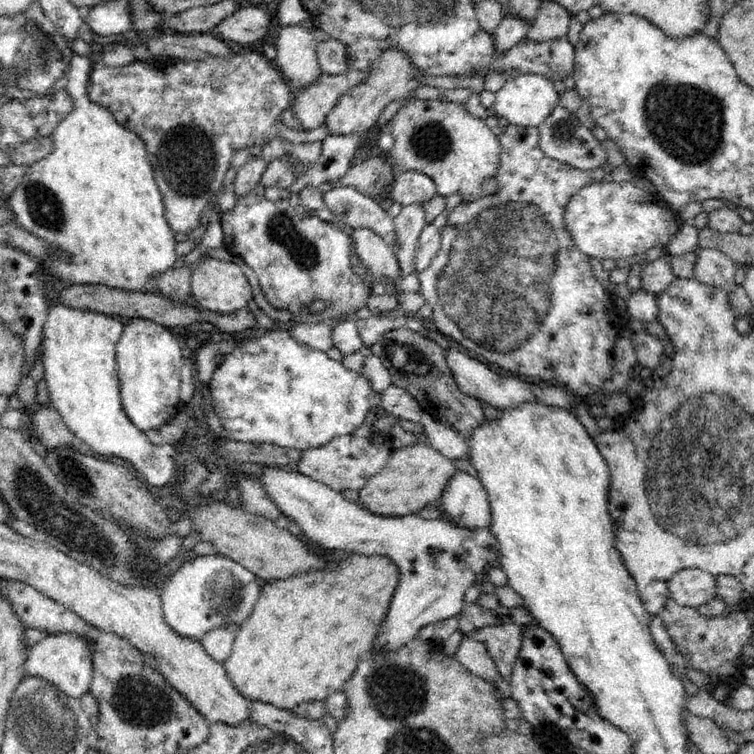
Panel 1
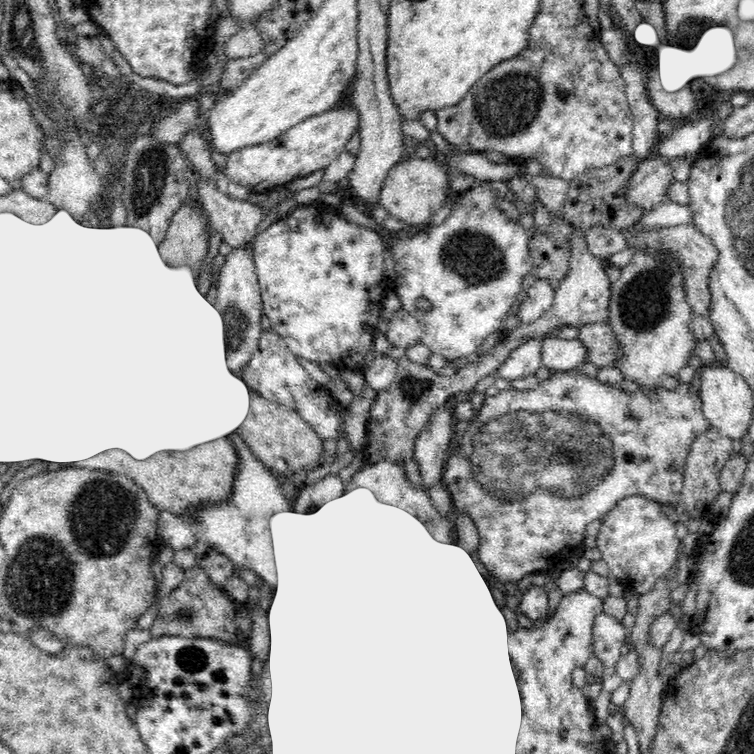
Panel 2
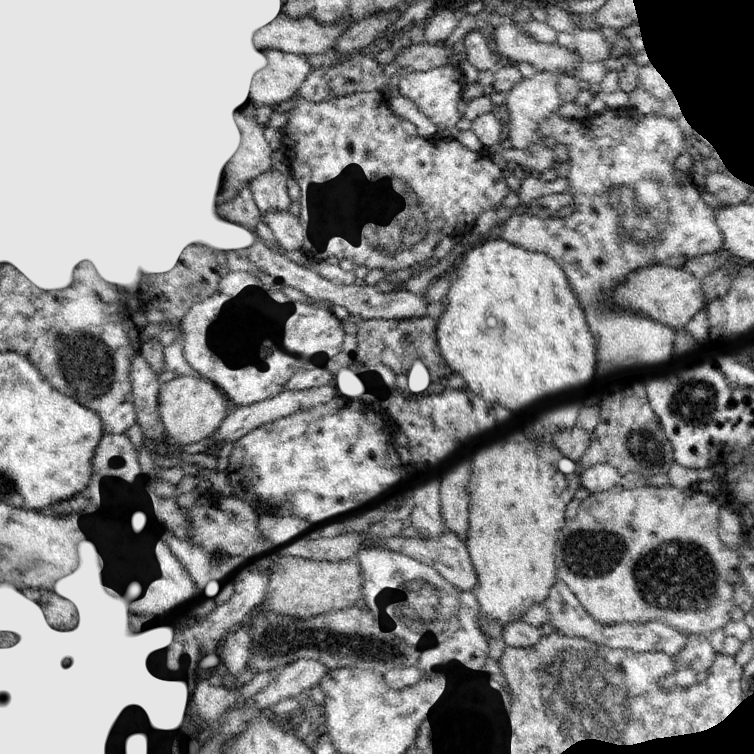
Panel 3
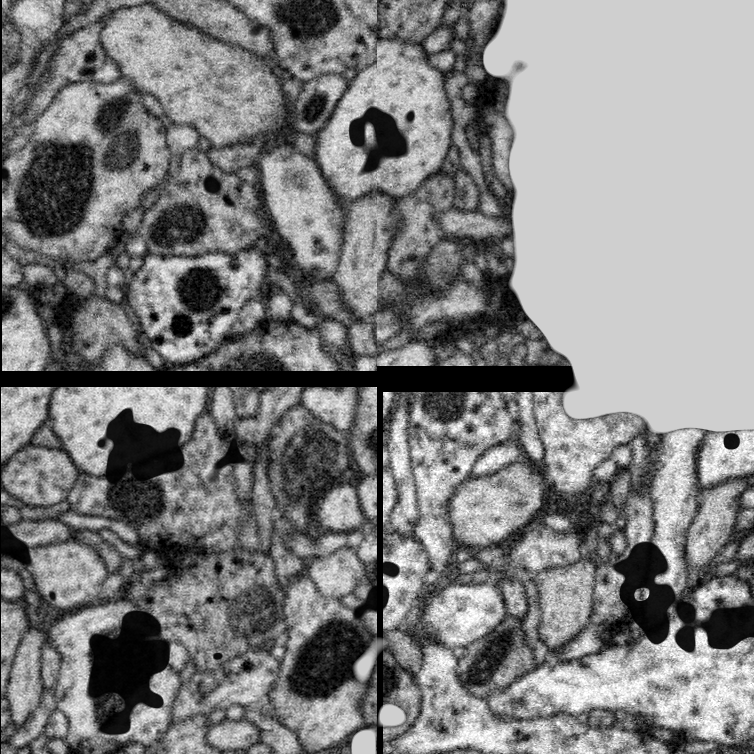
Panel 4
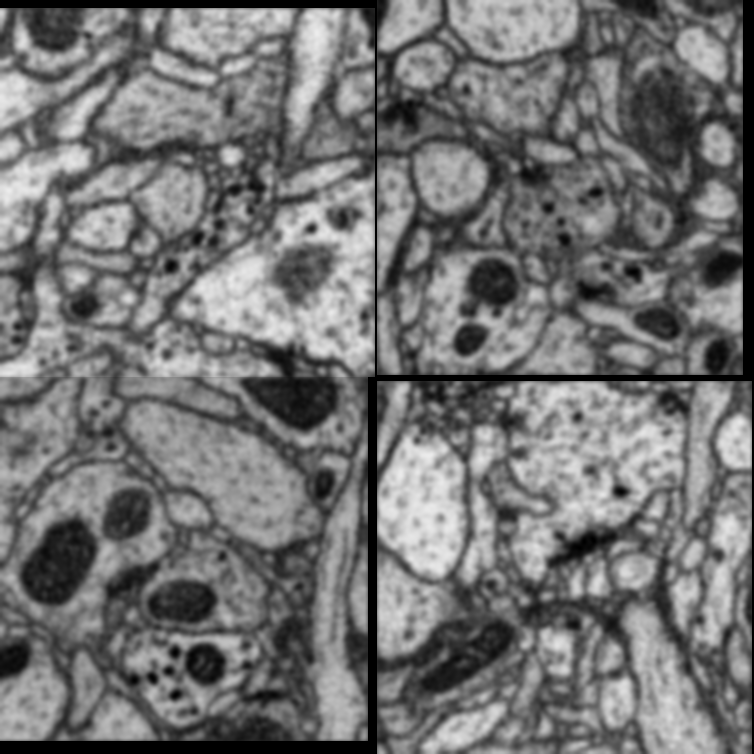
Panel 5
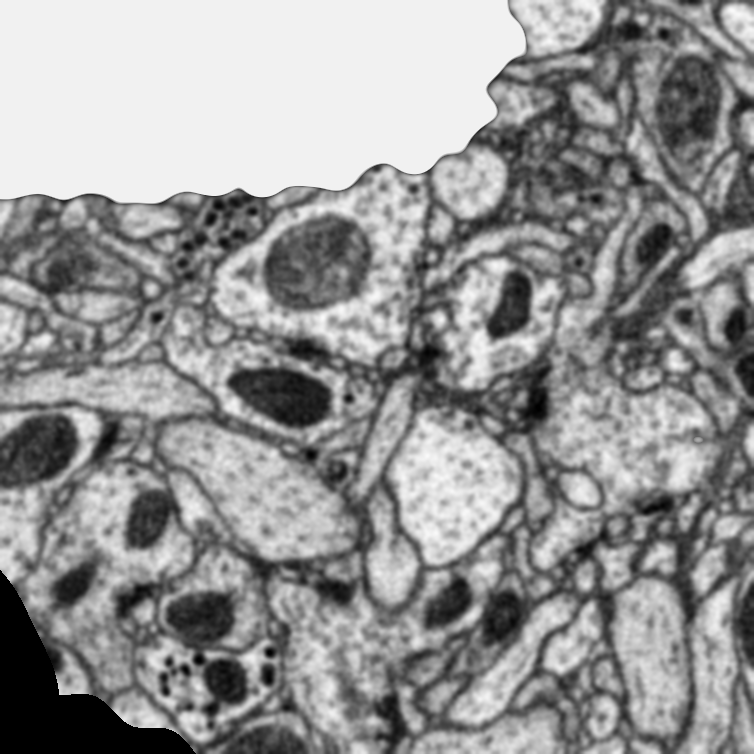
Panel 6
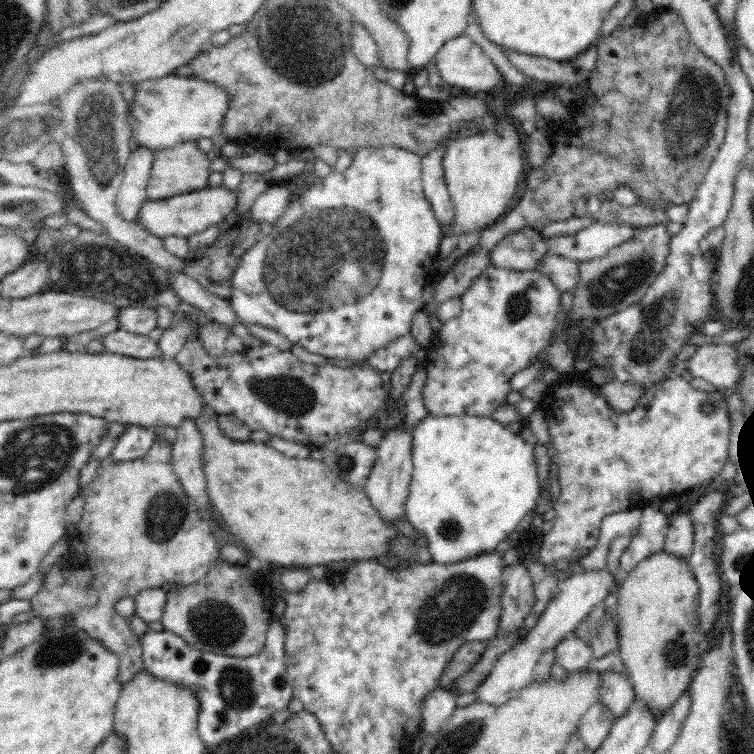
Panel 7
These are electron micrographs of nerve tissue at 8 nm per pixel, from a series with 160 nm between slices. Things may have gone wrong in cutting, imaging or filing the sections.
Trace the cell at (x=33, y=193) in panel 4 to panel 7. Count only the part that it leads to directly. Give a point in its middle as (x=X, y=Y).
(x=139, y=530)

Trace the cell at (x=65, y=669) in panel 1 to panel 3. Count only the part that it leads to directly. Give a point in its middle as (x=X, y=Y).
(x=376, y=722)

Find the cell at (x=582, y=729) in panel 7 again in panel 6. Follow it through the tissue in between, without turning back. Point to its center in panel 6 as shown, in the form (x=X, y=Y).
(x=606, y=715)

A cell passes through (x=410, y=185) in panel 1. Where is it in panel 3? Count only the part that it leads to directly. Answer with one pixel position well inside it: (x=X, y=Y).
(x=270, y=193)

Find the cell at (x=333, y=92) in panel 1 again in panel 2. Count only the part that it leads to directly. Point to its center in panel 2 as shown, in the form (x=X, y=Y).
(x=648, y=188)

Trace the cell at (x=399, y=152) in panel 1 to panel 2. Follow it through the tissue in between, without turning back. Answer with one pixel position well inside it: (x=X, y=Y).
(x=649, y=313)

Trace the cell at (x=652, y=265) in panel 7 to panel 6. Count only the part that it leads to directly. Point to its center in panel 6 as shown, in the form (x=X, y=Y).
(x=662, y=222)

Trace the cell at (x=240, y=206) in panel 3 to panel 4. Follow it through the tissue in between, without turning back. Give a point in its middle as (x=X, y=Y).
(x=284, y=743)

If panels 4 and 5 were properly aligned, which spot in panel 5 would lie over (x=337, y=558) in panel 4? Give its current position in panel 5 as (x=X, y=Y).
(x=698, y=187)

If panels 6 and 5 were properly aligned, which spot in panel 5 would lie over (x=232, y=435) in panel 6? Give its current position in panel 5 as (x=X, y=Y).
(x=233, y=433)

